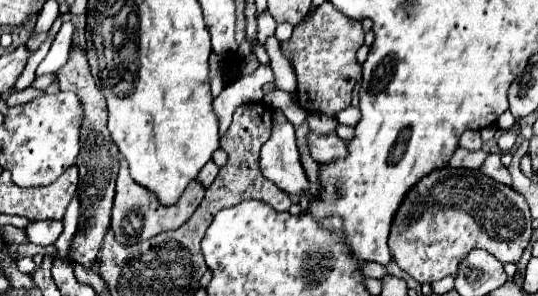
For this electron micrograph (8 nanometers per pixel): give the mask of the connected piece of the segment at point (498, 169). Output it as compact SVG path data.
M491 153L489 159L485 159L481 171L483 171L485 175L489 175L491 179L495 179L495 181L499 181L499 183L503 183L503 185L513 187L513 183L511 183L511 175L509 175L509 171L501 165L499 155L493 155L493 153Z

